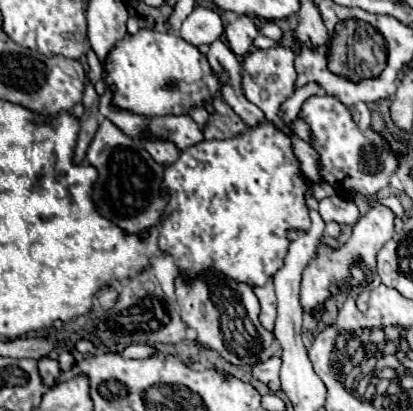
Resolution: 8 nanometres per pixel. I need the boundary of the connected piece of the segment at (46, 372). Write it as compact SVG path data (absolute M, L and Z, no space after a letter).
M41 358L39 360L39 374L41 374L45 386L53 386L57 382L57 378L61 376L59 362L51 360L51 358Z

